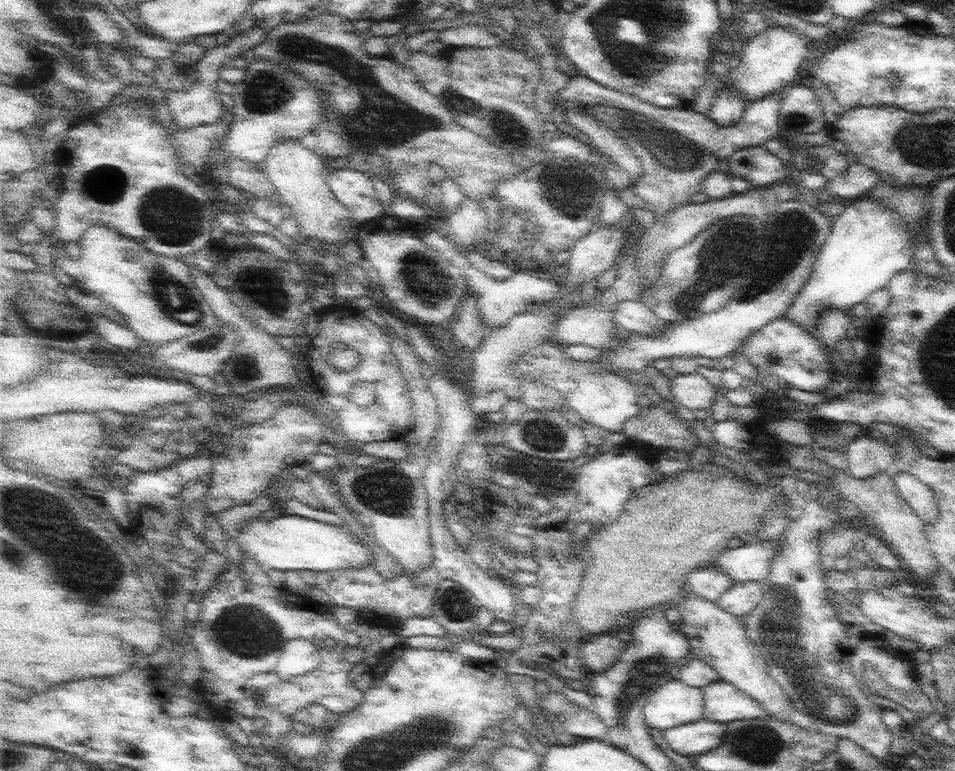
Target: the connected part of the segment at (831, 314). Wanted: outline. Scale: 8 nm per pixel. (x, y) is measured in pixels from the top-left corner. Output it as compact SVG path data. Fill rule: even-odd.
M837 308L824 309L817 320L815 337L825 344L824 347L836 348L836 344L846 338L850 317L846 311Z

